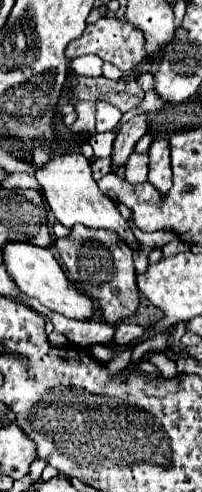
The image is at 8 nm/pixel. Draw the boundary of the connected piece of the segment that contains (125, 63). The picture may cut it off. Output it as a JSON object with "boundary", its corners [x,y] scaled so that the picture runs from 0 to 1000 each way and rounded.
{"boundary":[[[505,35],[475,47],[426,51],[416,71],[386,83],[356,83],[347,96],[327,100],[337,120],[376,120],[376,116],[406,116],[406,112],[436,112],[436,108],[465,108],[495,120],[515,120],[515,124],[535,124],[535,128],[554,128],[554,132],[574,132],[574,136],[594,136],[614,144],[644,144],[713,116],[703,63],[683,63],[644,47],[614,47],[614,43],[584,43],[584,39],[545,39],[545,35]]]}

